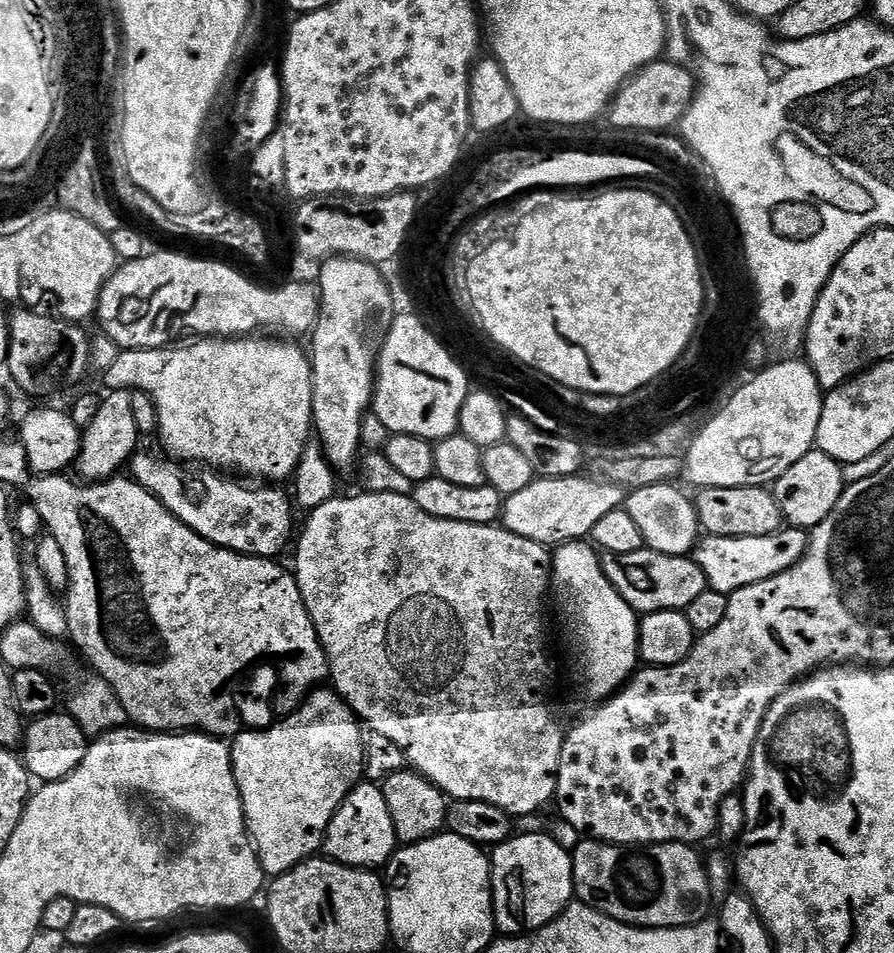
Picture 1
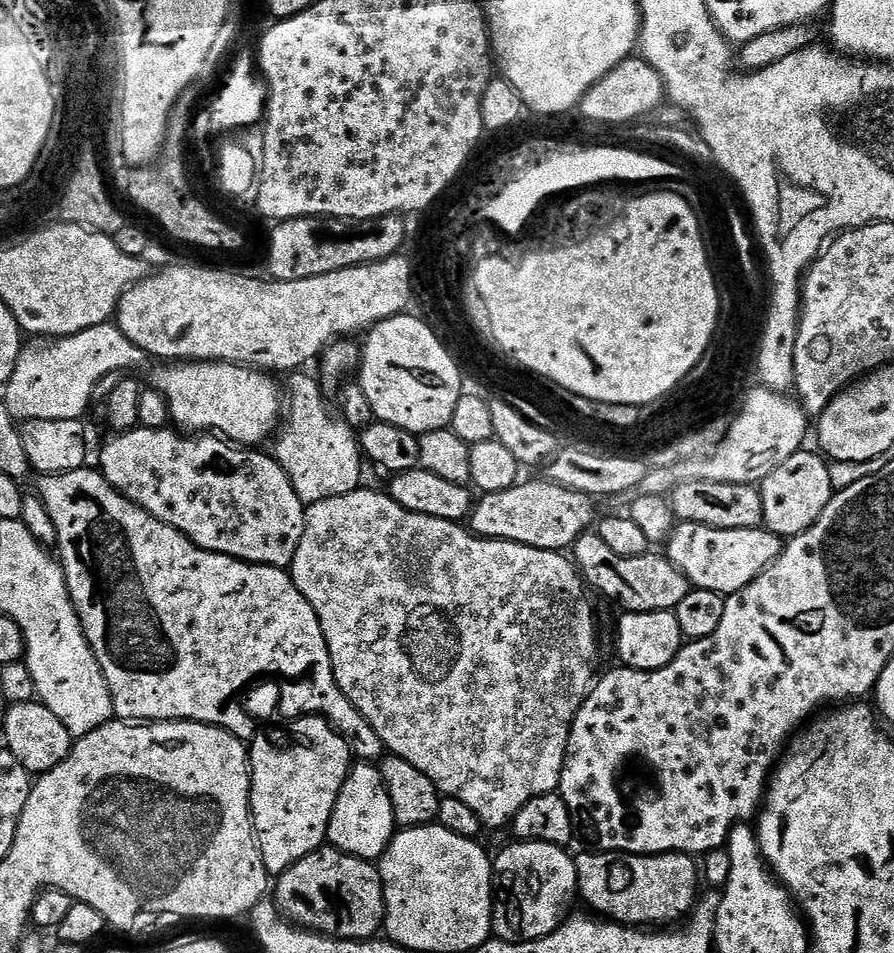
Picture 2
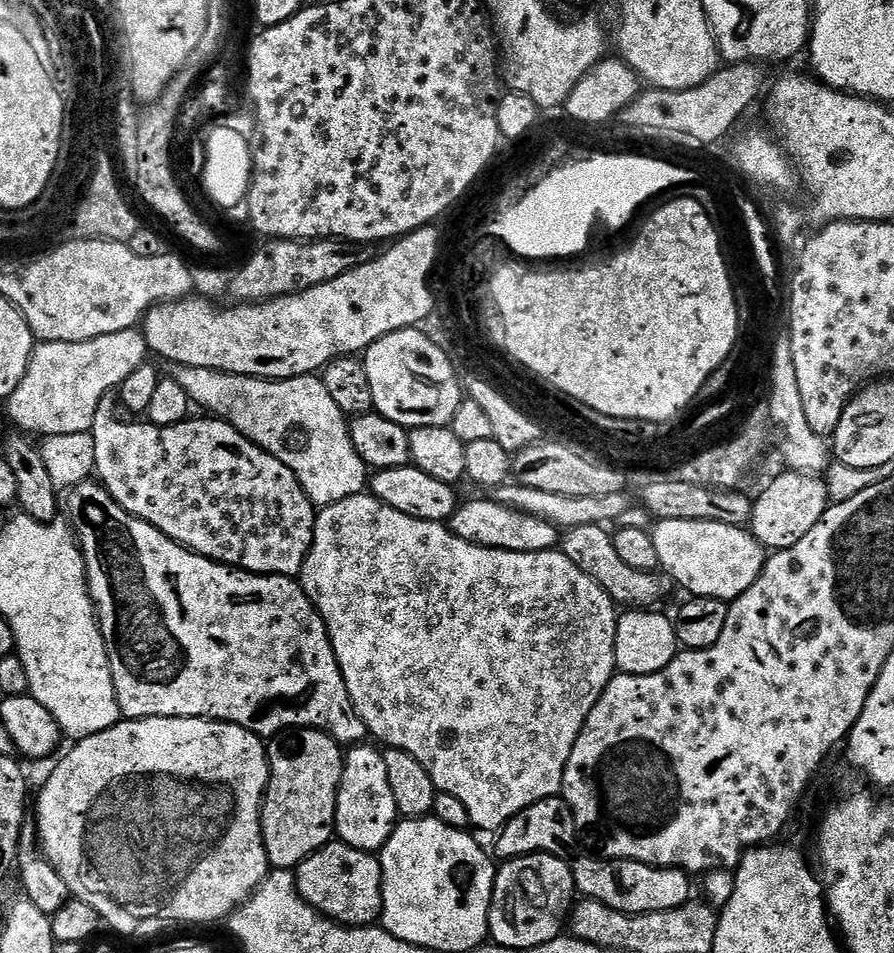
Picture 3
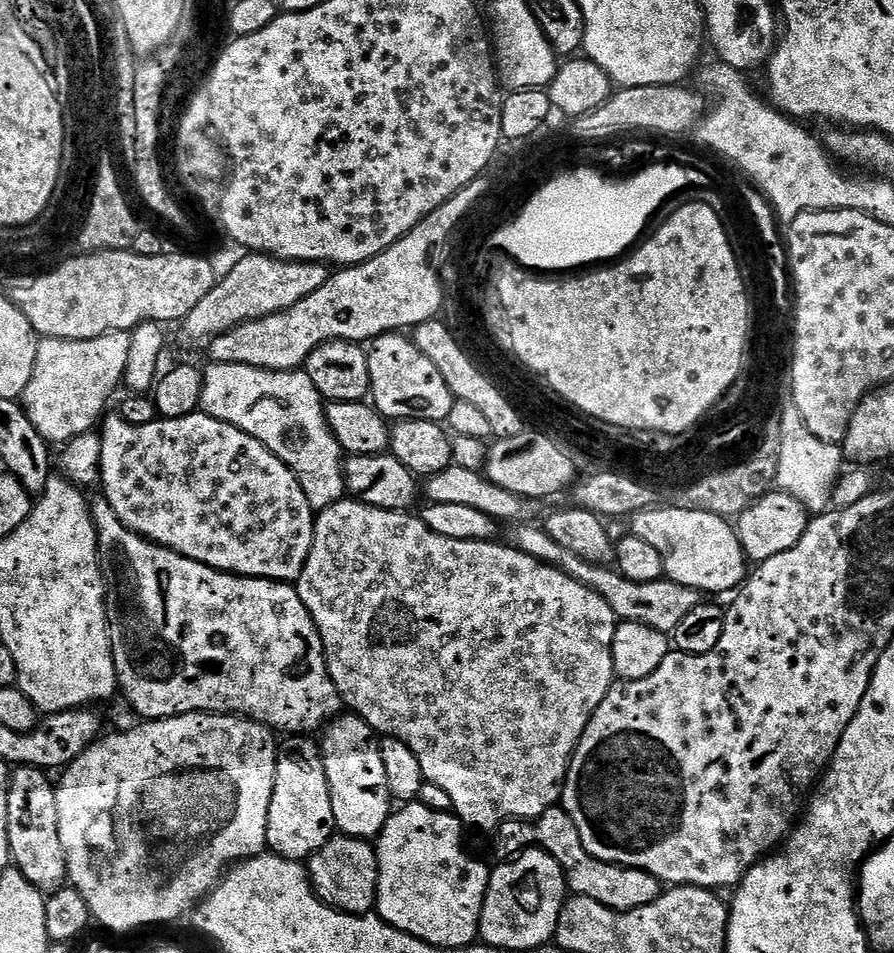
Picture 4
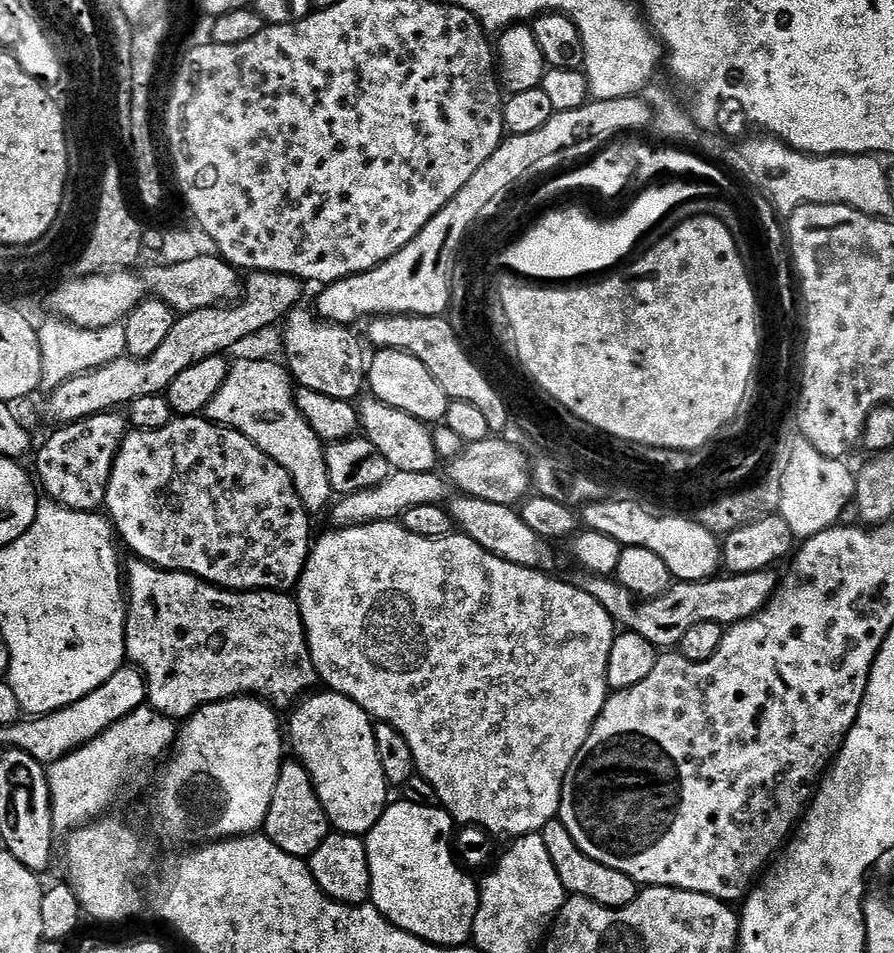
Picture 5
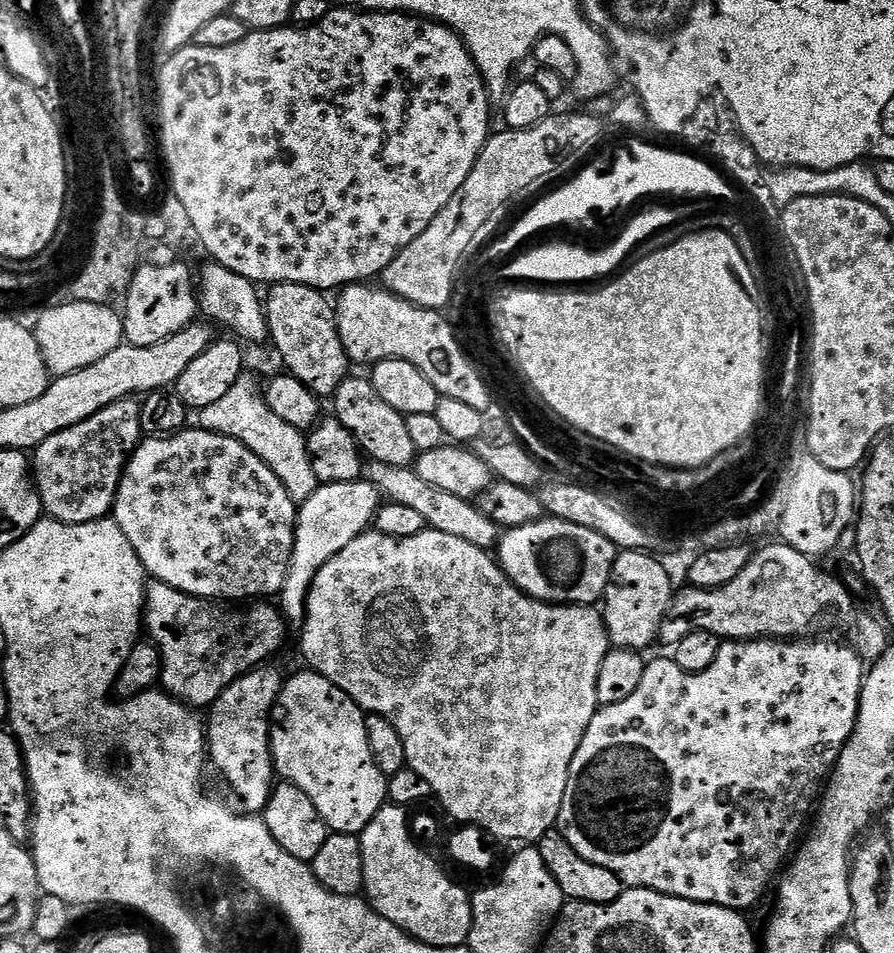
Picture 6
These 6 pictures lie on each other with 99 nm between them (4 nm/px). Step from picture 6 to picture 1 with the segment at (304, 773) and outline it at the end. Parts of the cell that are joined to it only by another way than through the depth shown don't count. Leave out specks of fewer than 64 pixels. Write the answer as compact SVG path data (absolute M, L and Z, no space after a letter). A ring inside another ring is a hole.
M361 782L340 803L328 831L324 834L323 855L351 868L376 870L387 865L396 851L398 841L394 834L394 822L390 822L390 810L386 810L383 787L376 782Z

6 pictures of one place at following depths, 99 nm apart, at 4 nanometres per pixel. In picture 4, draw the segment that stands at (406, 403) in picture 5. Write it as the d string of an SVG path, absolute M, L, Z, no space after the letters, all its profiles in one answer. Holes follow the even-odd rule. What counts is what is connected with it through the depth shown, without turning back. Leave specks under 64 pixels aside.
M385 334L371 341L367 349L370 366L371 403L381 416L392 422L402 420L447 421L454 403L446 378L438 374L438 366L418 350L416 343L404 334Z

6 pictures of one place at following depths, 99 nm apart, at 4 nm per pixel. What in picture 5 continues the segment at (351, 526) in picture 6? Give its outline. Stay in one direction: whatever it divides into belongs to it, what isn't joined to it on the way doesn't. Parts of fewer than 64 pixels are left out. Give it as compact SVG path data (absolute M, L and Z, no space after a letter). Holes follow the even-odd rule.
M393 471L378 486L370 490L362 490L358 494L341 496L331 505L333 525L351 526L354 524L369 524L379 520L399 521L406 510L414 506L426 506L427 504L443 505L450 496L450 485L443 475L439 476L439 471L423 472L414 474L413 472Z

